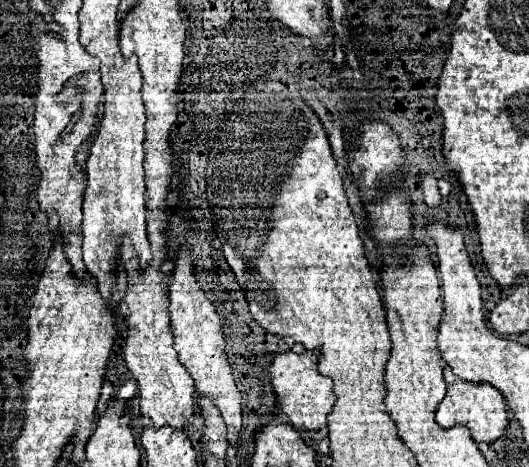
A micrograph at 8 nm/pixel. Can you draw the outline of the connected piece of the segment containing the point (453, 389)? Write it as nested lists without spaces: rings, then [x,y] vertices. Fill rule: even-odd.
[[[450,367],[444,369],[444,379],[448,385],[448,393],[436,411],[438,425],[442,429],[450,429],[452,425],[466,425],[476,443],[494,443],[496,439],[500,439],[510,423],[506,401],[504,401],[502,393],[488,383],[474,385],[470,381],[464,381],[464,379],[456,377]]]

